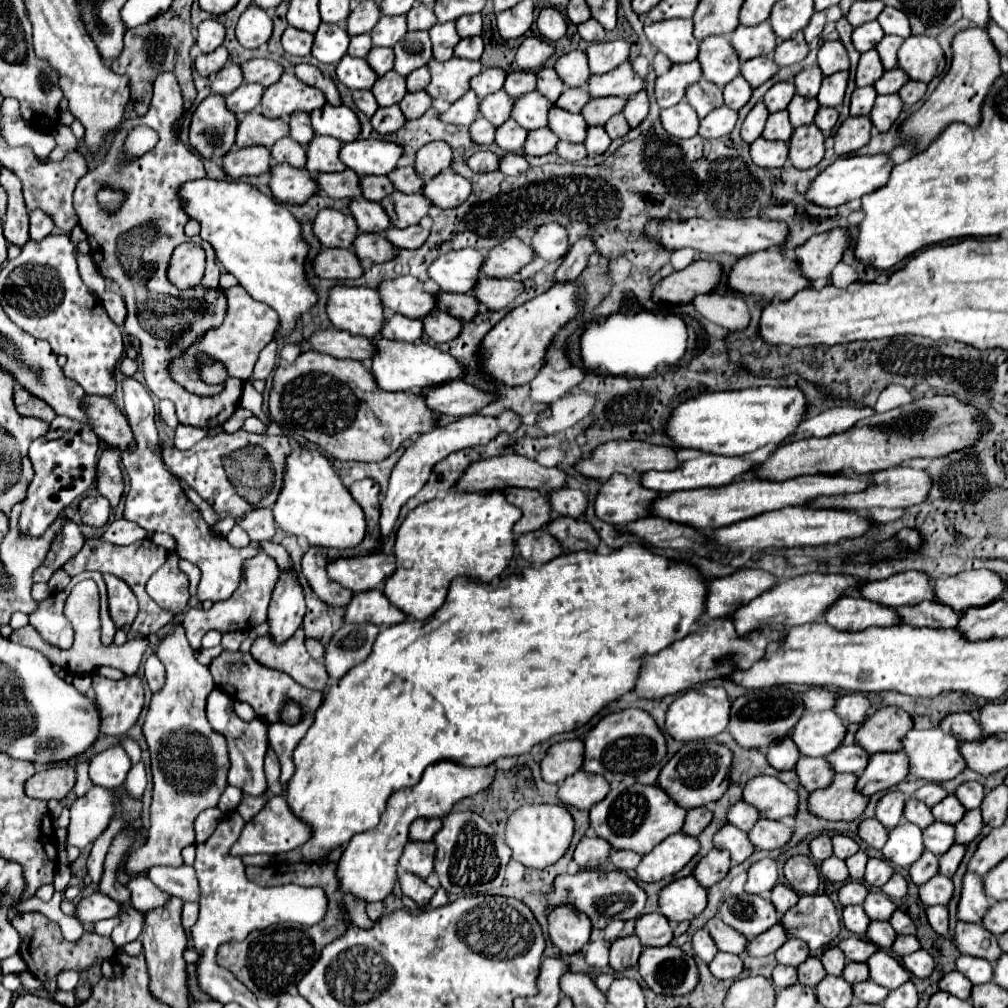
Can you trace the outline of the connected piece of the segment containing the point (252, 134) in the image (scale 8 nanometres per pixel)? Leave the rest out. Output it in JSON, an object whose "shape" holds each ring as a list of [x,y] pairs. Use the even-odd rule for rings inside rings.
{"shape":[[[250,111],[238,121],[236,129],[236,147],[264,145],[272,147],[278,139],[286,137],[290,131],[284,119],[268,119],[258,111]]]}

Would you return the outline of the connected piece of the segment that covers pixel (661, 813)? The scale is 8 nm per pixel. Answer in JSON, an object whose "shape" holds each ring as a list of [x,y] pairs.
{"shape":[[[624,779],[590,809],[590,827],[598,837],[606,839],[614,851],[628,849],[638,855],[646,855],[656,843],[682,829],[684,815],[686,809],[676,805],[660,787],[638,785],[632,779]]]}

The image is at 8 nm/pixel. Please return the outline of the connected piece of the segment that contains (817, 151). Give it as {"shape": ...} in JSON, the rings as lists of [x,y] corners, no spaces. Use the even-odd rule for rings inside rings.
{"shape":[[[814,123],[794,129],[788,145],[790,145],[788,157],[796,169],[810,169],[818,165],[824,157],[824,135]]]}

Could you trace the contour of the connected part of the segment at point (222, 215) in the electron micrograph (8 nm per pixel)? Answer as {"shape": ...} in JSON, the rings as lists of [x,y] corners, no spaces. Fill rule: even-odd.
{"shape":[[[204,177],[184,183],[178,189],[178,195],[186,215],[200,223],[200,237],[212,245],[216,261],[222,263],[226,273],[232,273],[238,279],[252,299],[268,303],[280,315],[282,331],[290,333],[290,329],[296,325],[296,319],[302,313],[308,313],[316,303],[316,293],[304,279],[304,257],[308,253],[308,245],[300,235],[300,223],[294,219],[294,215],[244,181],[214,181]]]}

